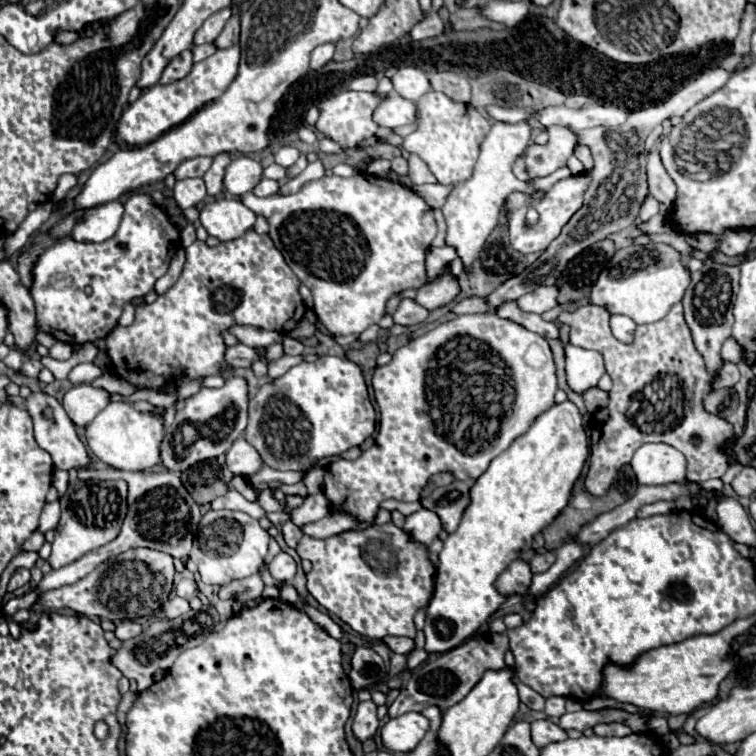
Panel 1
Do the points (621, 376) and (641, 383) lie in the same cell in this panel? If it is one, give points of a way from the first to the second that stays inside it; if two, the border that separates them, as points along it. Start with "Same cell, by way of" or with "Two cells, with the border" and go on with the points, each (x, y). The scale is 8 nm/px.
Same cell, by way of (631, 384)

